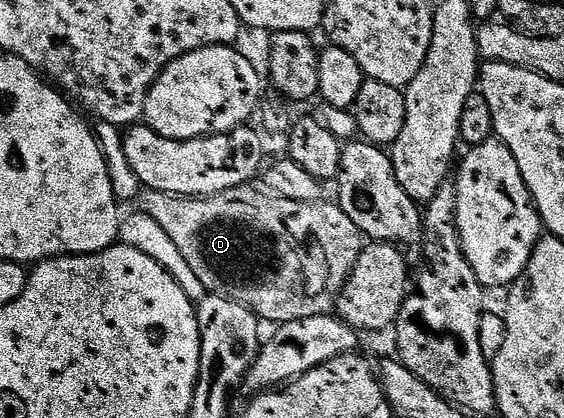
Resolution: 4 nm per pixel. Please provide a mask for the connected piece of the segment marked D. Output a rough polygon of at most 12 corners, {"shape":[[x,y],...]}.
{"shape":[[142,189],[206,294],[333,314],[363,249],[336,201]]}

